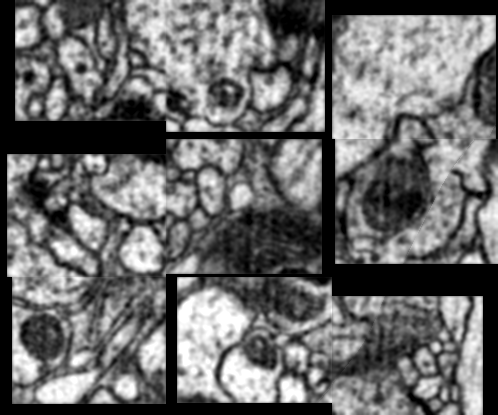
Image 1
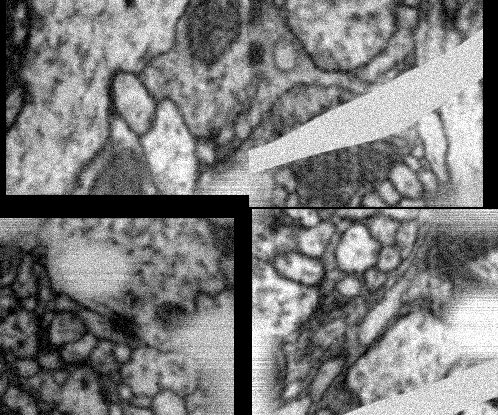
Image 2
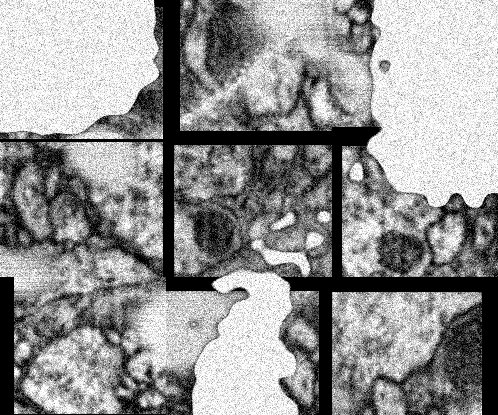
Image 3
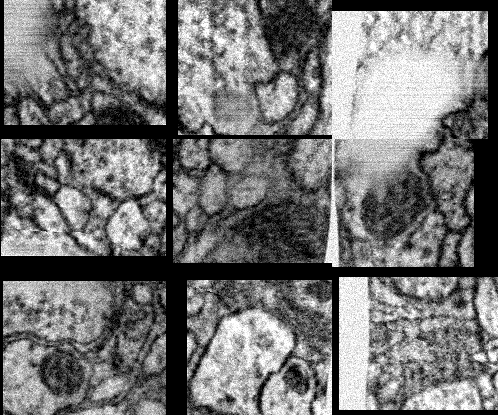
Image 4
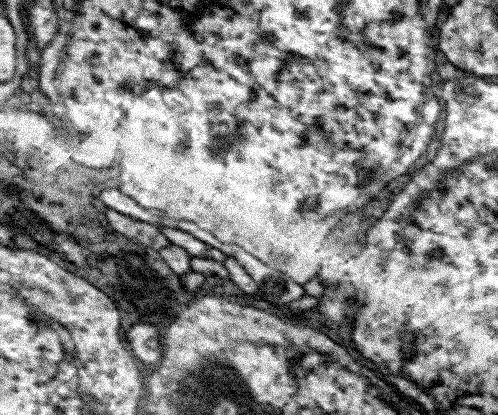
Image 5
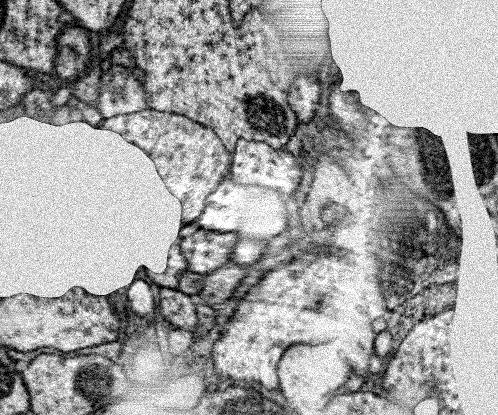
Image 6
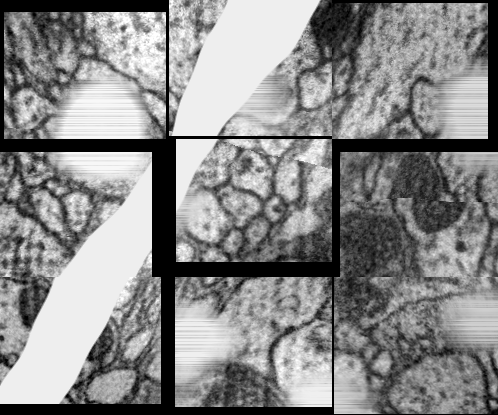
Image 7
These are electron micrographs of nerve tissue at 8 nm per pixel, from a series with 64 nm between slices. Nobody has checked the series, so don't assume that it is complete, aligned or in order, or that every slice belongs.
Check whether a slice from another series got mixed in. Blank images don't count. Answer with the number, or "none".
5

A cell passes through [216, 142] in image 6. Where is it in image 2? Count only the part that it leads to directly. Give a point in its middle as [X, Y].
[83, 399]

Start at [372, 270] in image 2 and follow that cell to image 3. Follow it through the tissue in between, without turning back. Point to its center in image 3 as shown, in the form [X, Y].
[319, 158]

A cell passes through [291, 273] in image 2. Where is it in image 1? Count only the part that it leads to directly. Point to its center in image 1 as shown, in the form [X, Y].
[68, 252]

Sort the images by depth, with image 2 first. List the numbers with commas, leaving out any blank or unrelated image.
2, 1, 4, 7, 3, 6

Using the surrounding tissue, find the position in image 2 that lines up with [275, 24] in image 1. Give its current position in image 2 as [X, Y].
[217, 248]

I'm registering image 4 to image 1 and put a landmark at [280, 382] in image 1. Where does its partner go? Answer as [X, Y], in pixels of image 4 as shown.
[313, 411]

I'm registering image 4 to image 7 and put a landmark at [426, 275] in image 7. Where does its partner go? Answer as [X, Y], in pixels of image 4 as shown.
[405, 281]

